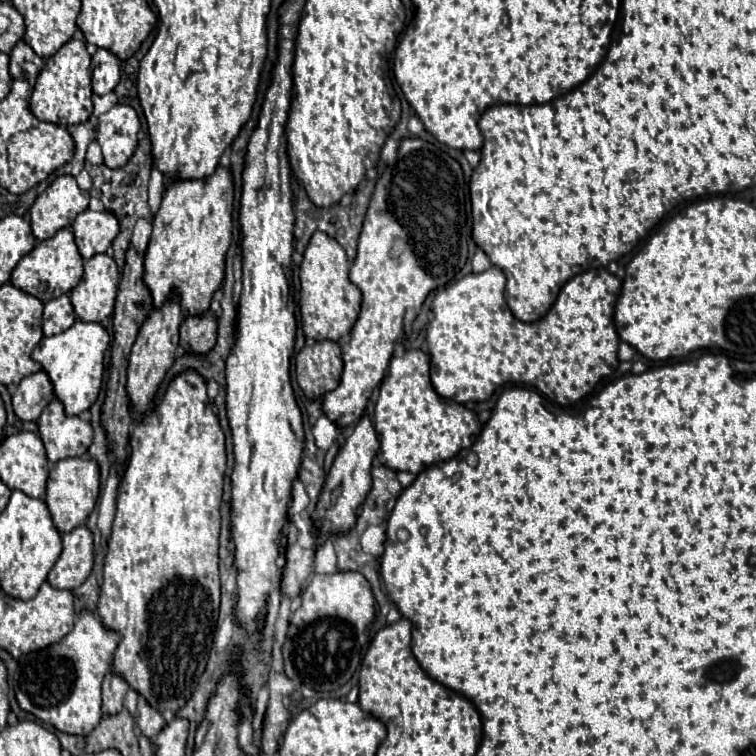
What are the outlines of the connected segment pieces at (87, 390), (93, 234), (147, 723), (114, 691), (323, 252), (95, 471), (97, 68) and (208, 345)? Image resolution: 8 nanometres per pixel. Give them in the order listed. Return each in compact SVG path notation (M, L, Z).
M75 321L75 325L59 335L53 337L43 337L39 345L33 349L31 359L37 361L43 371L51 377L55 397L63 401L67 415L79 415L87 411L99 391L101 391L101 381L103 381L103 355L109 347L109 335L99 323L85 323L85 321Z
M85 209L73 221L71 231L75 235L75 243L81 257L87 261L93 255L105 253L111 247L115 235L119 233L119 223L109 211L95 213L91 209Z
M139 697L139 707L135 713L135 727L141 731L141 735L145 735L147 739L153 739L155 733L163 729L163 725L165 725L163 715L157 713L153 707L149 707L143 697Z
M109 673L103 681L101 711L103 713L119 713L119 709L123 709L123 699L125 699L127 691L129 691L129 685L123 681L123 677Z
M317 231L301 263L301 319L303 331L313 341L345 341L361 311L361 291L349 279L349 261L343 247L329 235Z
M69 457L53 465L49 479L47 479L45 503L49 507L49 513L59 533L69 533L75 527L85 525L89 513L95 507L97 497L99 497L99 467L95 461L81 459L81 457Z
M97 49L97 53L91 57L91 65L93 65L93 93L97 95L111 93L119 83L119 59L107 49Z
M207 311L201 317L187 317L181 325L179 345L189 355L205 355L215 347L215 317Z

